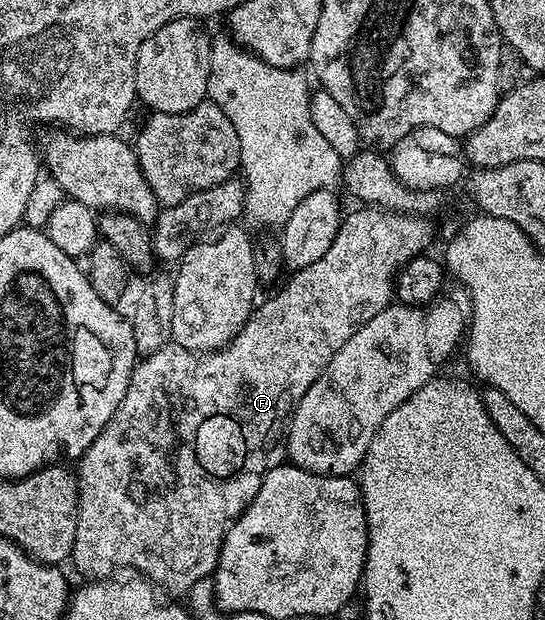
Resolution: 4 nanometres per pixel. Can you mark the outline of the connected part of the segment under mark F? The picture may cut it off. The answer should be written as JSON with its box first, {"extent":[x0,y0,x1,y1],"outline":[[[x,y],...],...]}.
{"extent":[70,205,433,597],"outline":[[[367,205],[359,209],[361,211],[352,211],[349,215],[347,212],[343,216],[338,233],[334,241],[330,241],[330,249],[326,249],[324,256],[318,257],[314,265],[306,265],[306,269],[291,272],[292,280],[273,299],[266,300],[264,304],[261,302],[253,310],[246,325],[242,325],[242,329],[225,347],[221,347],[219,351],[201,353],[182,349],[178,344],[170,342],[162,349],[143,356],[137,362],[130,377],[130,385],[126,389],[126,397],[122,397],[118,409],[114,409],[110,421],[106,421],[102,433],[98,433],[90,449],[86,449],[86,453],[78,460],[80,512],[70,563],[71,566],[76,566],[78,574],[85,575],[83,577],[85,580],[99,581],[123,572],[120,571],[123,567],[133,567],[136,570],[133,572],[137,576],[155,583],[161,592],[172,597],[184,597],[196,581],[211,576],[215,572],[220,560],[220,546],[223,545],[229,528],[257,495],[264,475],[270,469],[279,467],[285,462],[286,424],[291,416],[292,408],[298,405],[298,401],[302,401],[306,389],[310,389],[310,385],[318,381],[326,365],[330,365],[334,353],[338,353],[338,349],[342,349],[342,345],[346,345],[346,341],[350,341],[350,337],[354,337],[354,333],[358,333],[358,329],[366,325],[370,317],[378,317],[382,309],[390,306],[394,299],[394,284],[401,270],[411,259],[421,258],[427,252],[424,250],[432,243],[433,220],[431,218],[402,211],[386,211]]]}

